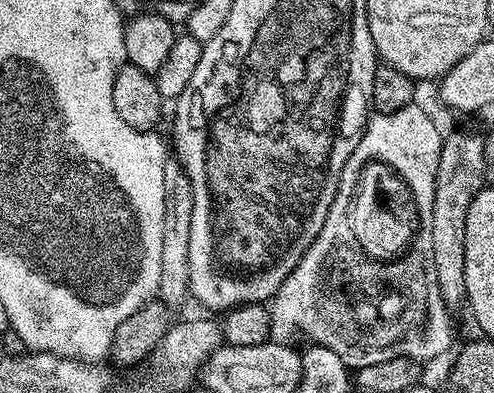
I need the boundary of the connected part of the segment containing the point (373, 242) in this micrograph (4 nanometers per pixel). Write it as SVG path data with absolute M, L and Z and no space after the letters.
M370 162L364 167L352 211L352 223L349 224L351 234L357 237L365 251L375 255L393 253L393 249L407 241L412 228L419 223L414 196L407 183L390 166L379 162Z

